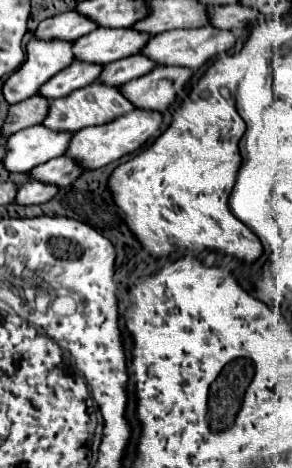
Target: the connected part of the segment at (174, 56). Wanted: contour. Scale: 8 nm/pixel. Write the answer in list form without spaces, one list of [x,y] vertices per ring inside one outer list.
[[[201,26],[189,30],[169,30],[165,34],[151,36],[149,42],[141,48],[141,54],[153,60],[157,66],[183,66],[183,68],[197,70],[213,56],[233,48],[233,44],[235,44],[235,36],[229,30],[215,30],[211,26]]]

